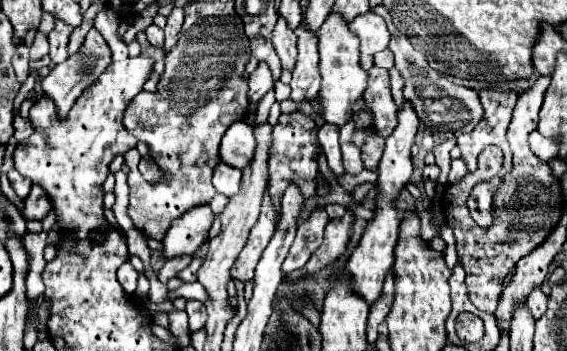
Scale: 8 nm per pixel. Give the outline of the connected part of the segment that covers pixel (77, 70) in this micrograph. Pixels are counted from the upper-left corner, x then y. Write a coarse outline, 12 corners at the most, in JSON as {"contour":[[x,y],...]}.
{"contour":[[92,28],[68,60],[42,80],[60,120],[110,64],[110,48]]}

